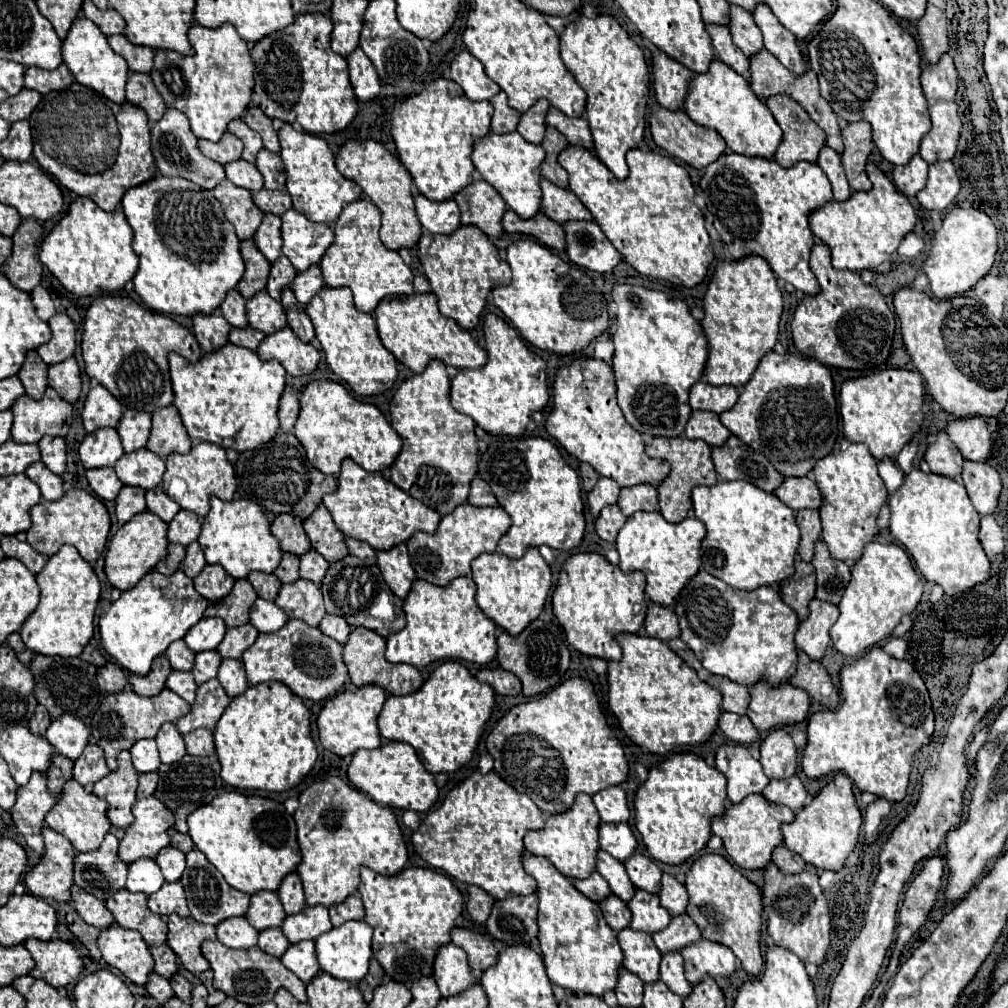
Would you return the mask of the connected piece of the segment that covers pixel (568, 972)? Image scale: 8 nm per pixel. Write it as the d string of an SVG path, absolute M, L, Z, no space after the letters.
M523 853L521 863L525 871L537 881L539 899L539 945L547 975L553 983L561 985L571 993L603 995L615 989L617 971L623 961L615 931L607 925L599 905L589 897L583 897L571 881L561 875L547 859L531 853Z

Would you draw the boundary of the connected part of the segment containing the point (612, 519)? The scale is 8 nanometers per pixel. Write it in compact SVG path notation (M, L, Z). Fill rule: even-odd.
M607 505L599 519L595 519L595 531L597 535L603 539L603 541L609 541L609 543L615 543L615 535L619 531L619 527L623 527L625 523L625 515L621 513L621 509L617 505Z

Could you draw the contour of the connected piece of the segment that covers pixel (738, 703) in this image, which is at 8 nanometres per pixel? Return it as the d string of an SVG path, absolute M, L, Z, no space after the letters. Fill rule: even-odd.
M707 675L705 679L711 687L719 689L723 695L723 709L731 711L731 713L739 713L745 715L747 711L747 703L749 703L749 687L743 687L727 677L719 677L719 675Z

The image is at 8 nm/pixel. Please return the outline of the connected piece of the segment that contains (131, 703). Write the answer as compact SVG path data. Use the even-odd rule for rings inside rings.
M123 689L119 693L107 695L103 699L103 703L99 705L99 709L95 711L95 715L91 719L91 737L105 751L105 761L107 761L109 769L115 769L117 767L115 759L117 759L119 751L129 749L137 739L153 739L157 735L161 723L179 719L181 715L185 715L189 711L189 707L191 705L187 705L187 701L181 699L177 693L173 693L171 689L163 689L155 697L141 697L131 689Z

